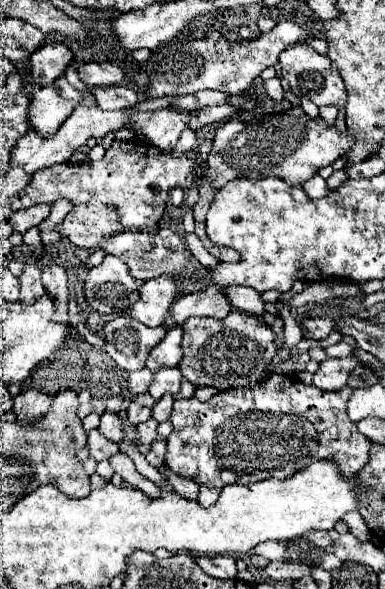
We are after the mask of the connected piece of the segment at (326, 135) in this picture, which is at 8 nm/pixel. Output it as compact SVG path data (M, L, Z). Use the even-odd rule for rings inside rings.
M291 107L277 115L257 115L249 121L229 119L225 121L213 139L213 147L207 157L207 173L199 183L199 201L193 207L195 217L195 233L203 241L203 245L211 255L221 261L237 263L241 261L239 251L227 247L213 245L205 233L205 215L209 211L209 203L213 201L215 191L219 191L225 183L233 179L265 179L279 177L289 185L303 185L307 179L315 175L317 169L331 165L335 159L343 157L353 145L353 135L337 133L335 127L329 127L323 119L313 121L305 115L301 107Z

